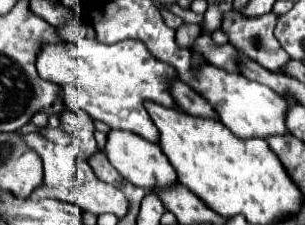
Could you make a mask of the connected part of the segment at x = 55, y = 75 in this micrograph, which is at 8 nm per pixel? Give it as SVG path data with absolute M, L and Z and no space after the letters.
M136 38L116 44L100 44L96 40L42 44L42 48L38 48L36 66L40 78L62 88L62 102L66 108L72 112L86 112L110 128L130 130L150 142L158 140L158 130L152 126L152 120L144 110L144 100L176 106L164 86L166 80L176 78L176 72L168 64L156 60L142 40Z

